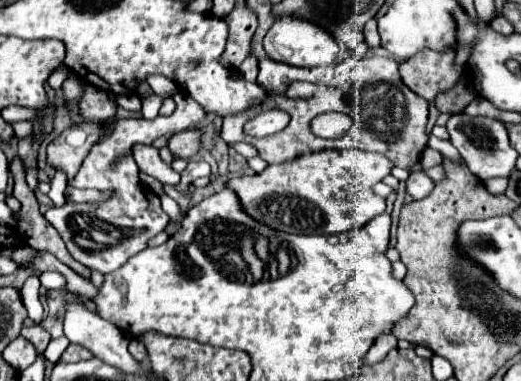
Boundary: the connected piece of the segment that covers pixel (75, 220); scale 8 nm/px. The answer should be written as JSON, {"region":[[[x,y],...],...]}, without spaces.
{"region":[[[189,94],[175,96],[177,110],[171,116],[157,116],[155,120],[145,118],[111,118],[107,122],[107,136],[103,136],[89,150],[81,164],[79,174],[73,178],[75,188],[113,188],[115,194],[107,202],[99,204],[65,204],[63,208],[49,208],[45,218],[59,230],[71,256],[83,266],[101,272],[103,276],[121,268],[131,256],[147,248],[147,242],[163,232],[169,224],[169,216],[161,208],[161,200],[139,180],[135,160],[125,152],[137,142],[153,142],[160,136],[178,133],[194,127],[205,120],[205,110]]]}

